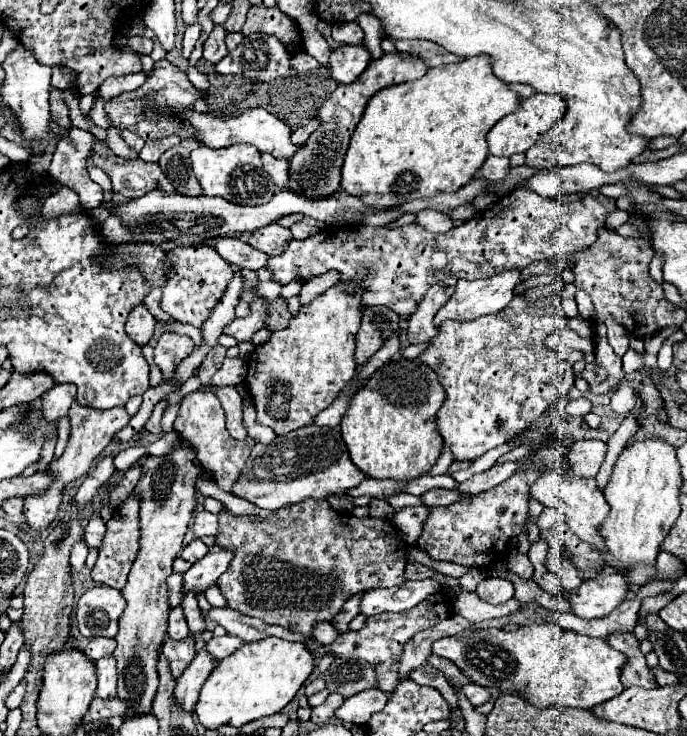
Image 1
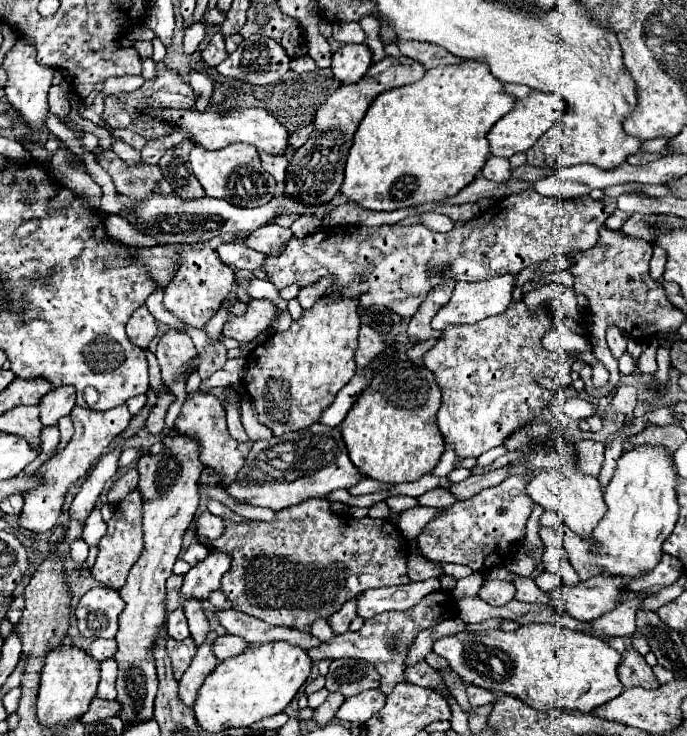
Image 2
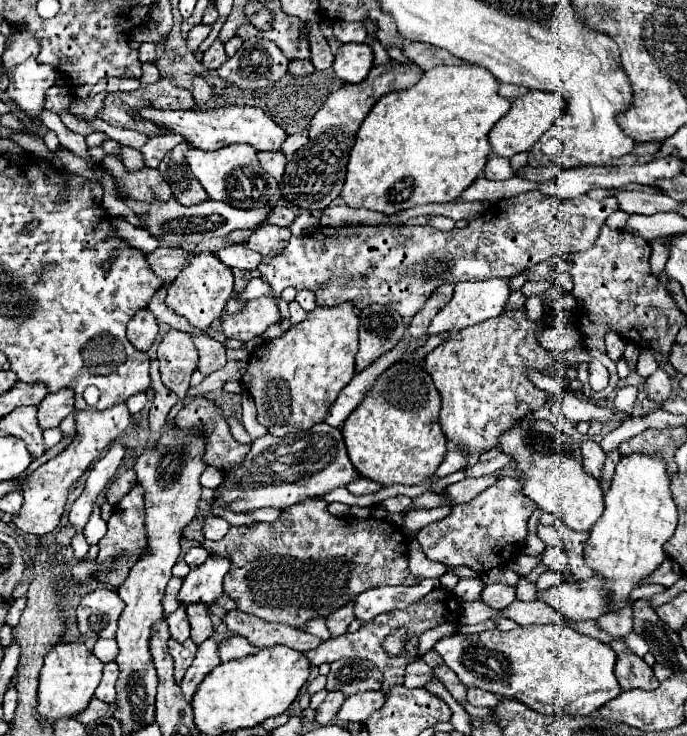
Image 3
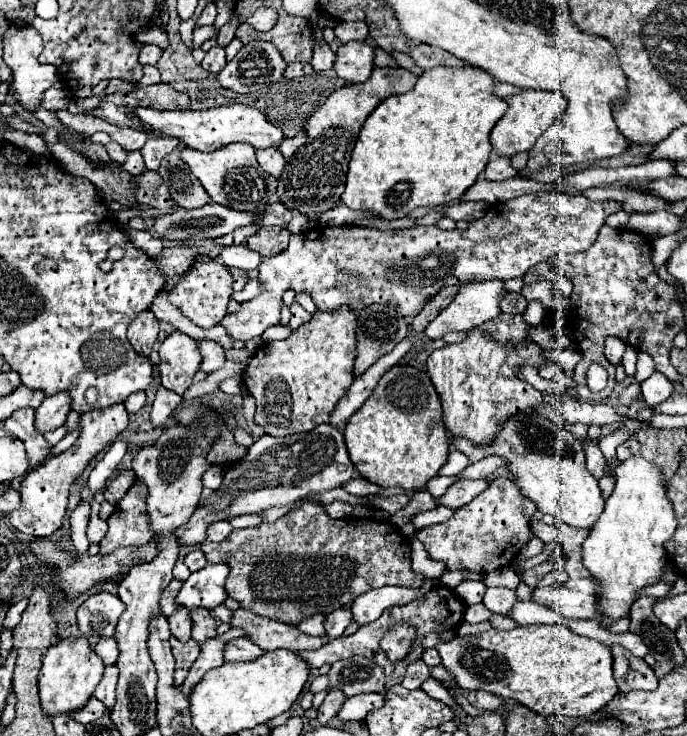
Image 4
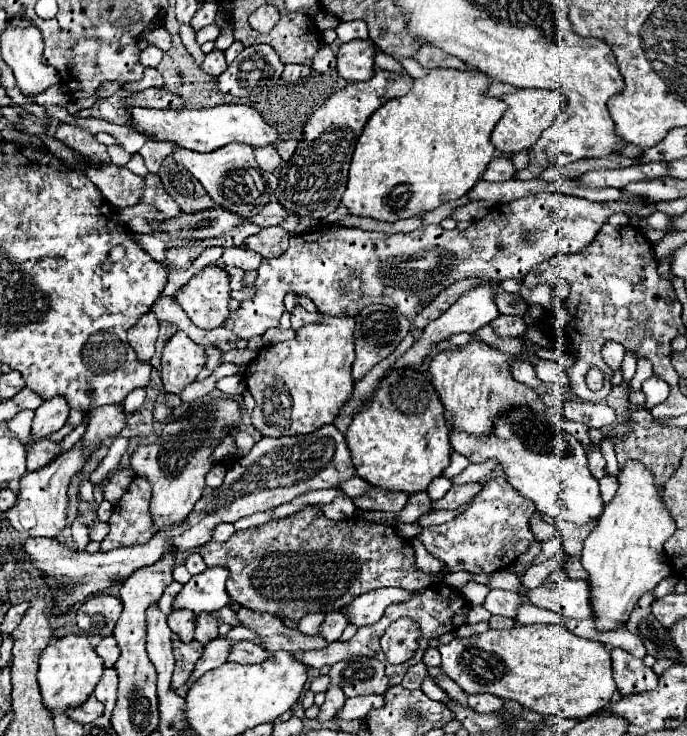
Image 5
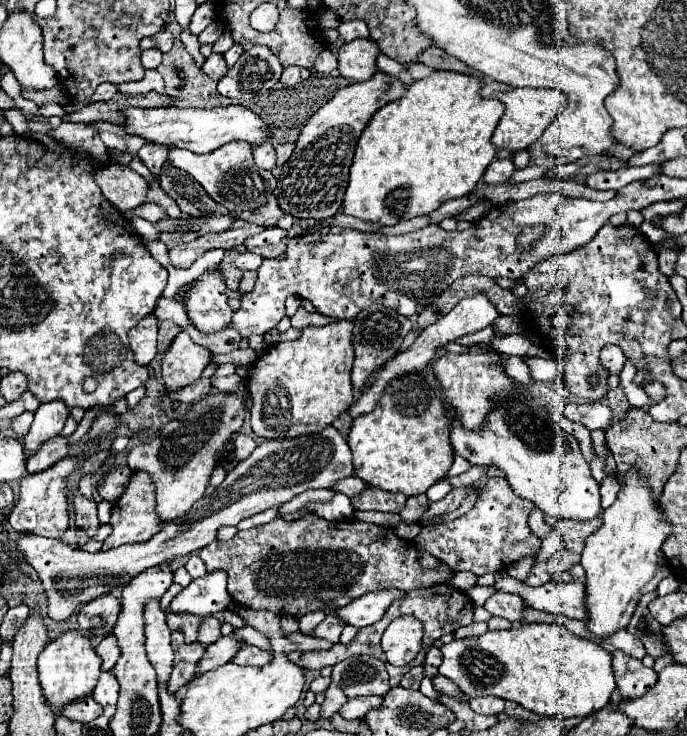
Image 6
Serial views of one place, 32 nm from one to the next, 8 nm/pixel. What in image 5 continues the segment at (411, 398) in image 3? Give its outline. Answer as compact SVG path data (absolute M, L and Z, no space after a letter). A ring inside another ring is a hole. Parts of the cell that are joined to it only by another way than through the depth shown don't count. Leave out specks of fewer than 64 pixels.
M400 370L384 378L372 404L354 416L346 432L346 442L356 474L368 484L416 494L426 492L428 484L442 476L450 464L452 446L448 434L450 428L444 420L444 406L434 386L418 370Z

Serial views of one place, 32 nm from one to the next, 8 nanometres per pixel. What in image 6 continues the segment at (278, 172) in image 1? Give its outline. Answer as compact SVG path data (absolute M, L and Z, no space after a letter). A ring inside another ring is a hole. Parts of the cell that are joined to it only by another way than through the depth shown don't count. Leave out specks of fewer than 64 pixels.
M264 142L258 146L252 146L252 154L254 154L254 162L258 168L262 170L272 170L274 162L276 162L276 152L272 142Z

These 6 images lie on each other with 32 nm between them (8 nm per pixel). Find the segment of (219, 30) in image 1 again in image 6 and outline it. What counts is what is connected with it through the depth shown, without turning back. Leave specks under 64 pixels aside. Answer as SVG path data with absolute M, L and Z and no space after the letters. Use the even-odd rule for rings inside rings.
M212 54L206 62L204 62L204 68L202 68L212 80L220 80L224 78L224 72L228 72L228 66L224 62L224 56L220 54Z

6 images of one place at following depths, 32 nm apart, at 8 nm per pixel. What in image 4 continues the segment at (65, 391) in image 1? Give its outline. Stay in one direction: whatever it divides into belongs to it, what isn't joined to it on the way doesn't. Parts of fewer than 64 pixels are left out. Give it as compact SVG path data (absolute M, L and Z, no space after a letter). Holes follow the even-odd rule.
M58 392L54 396L48 396L36 410L34 428L40 434L56 430L66 422L68 412L70 412L70 398L66 392Z

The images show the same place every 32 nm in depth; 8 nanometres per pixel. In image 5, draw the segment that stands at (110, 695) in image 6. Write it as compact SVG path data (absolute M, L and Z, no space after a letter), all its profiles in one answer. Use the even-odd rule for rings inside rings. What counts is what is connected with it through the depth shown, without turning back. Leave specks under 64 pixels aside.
M108 668L102 672L102 678L94 690L94 696L98 702L104 704L104 716L110 718L112 716L112 710L116 706L116 690L118 690L118 676L116 676L116 670L114 668Z

